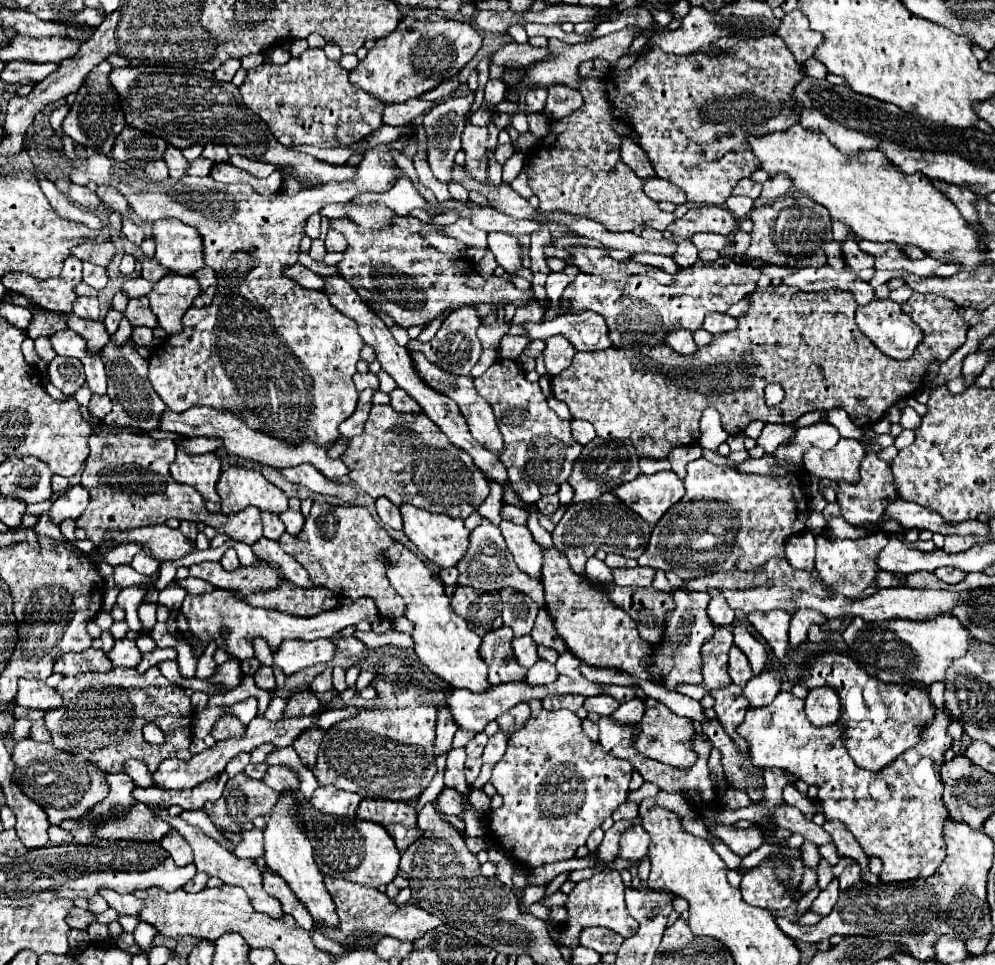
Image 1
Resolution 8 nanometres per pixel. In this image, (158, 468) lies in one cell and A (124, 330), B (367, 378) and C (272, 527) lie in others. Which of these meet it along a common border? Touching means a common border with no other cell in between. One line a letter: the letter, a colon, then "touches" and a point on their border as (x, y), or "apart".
A: apart
B: apart
C: touches (261, 524)

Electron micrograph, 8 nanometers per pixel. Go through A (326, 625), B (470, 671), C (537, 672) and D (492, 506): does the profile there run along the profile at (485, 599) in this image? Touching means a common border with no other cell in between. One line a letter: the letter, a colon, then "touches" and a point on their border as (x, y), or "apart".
A: apart
B: touches (464, 620)
C: apart
D: apart

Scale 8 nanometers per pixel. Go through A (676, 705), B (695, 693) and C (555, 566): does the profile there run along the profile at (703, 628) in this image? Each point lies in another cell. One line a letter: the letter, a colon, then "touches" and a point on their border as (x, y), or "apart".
A: touches (661, 687)
B: touches (685, 684)
C: touches (649, 662)

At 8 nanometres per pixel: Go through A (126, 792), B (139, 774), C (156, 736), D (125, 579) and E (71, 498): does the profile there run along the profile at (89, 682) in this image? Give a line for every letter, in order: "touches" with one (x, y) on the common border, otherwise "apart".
A: touches (113, 772)
B: touches (141, 761)
C: touches (159, 727)
D: apart
E: apart

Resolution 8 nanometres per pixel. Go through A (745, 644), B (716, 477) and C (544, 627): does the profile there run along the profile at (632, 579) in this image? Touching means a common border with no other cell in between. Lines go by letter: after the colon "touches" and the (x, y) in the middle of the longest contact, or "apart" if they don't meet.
A: apart
B: touches (647, 566)
C: apart

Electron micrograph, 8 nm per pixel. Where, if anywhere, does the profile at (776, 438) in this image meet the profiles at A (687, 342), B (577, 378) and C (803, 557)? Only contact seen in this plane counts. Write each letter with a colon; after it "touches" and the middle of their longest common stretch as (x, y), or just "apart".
A: apart
B: touches (778, 422)
C: apart

